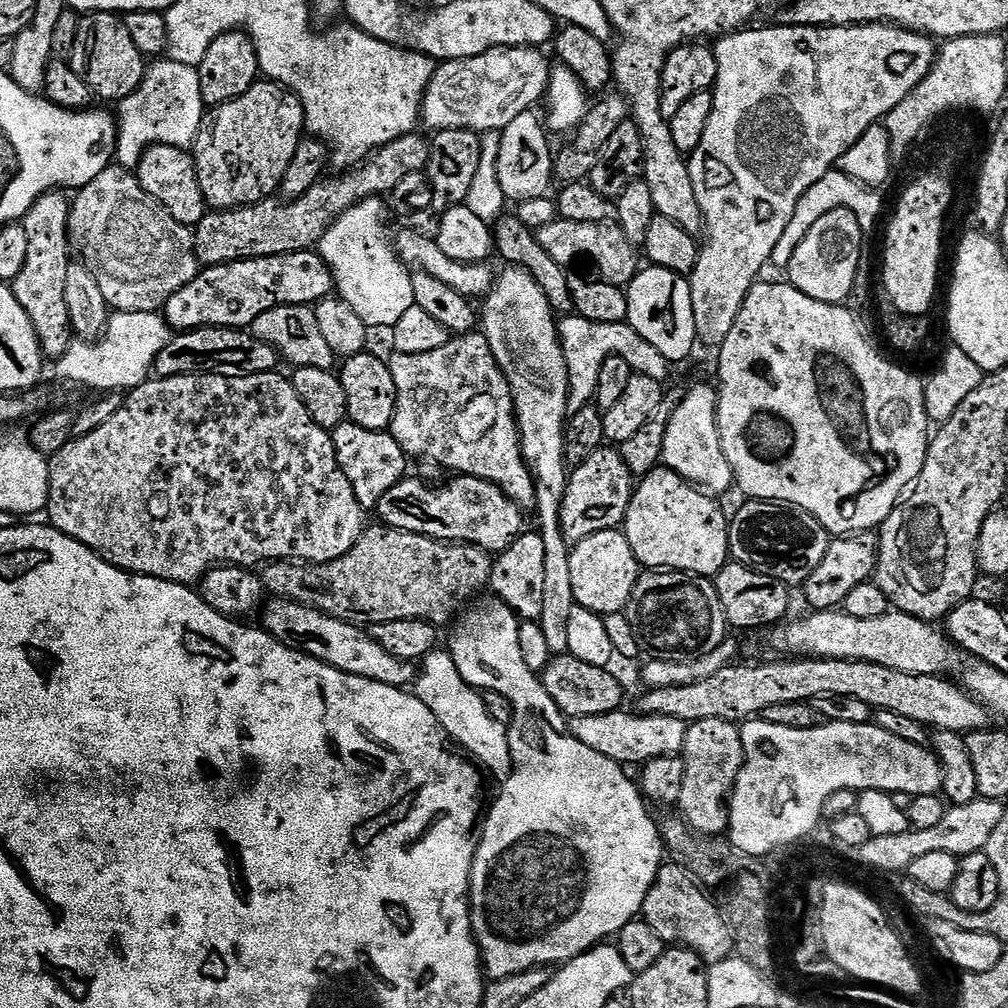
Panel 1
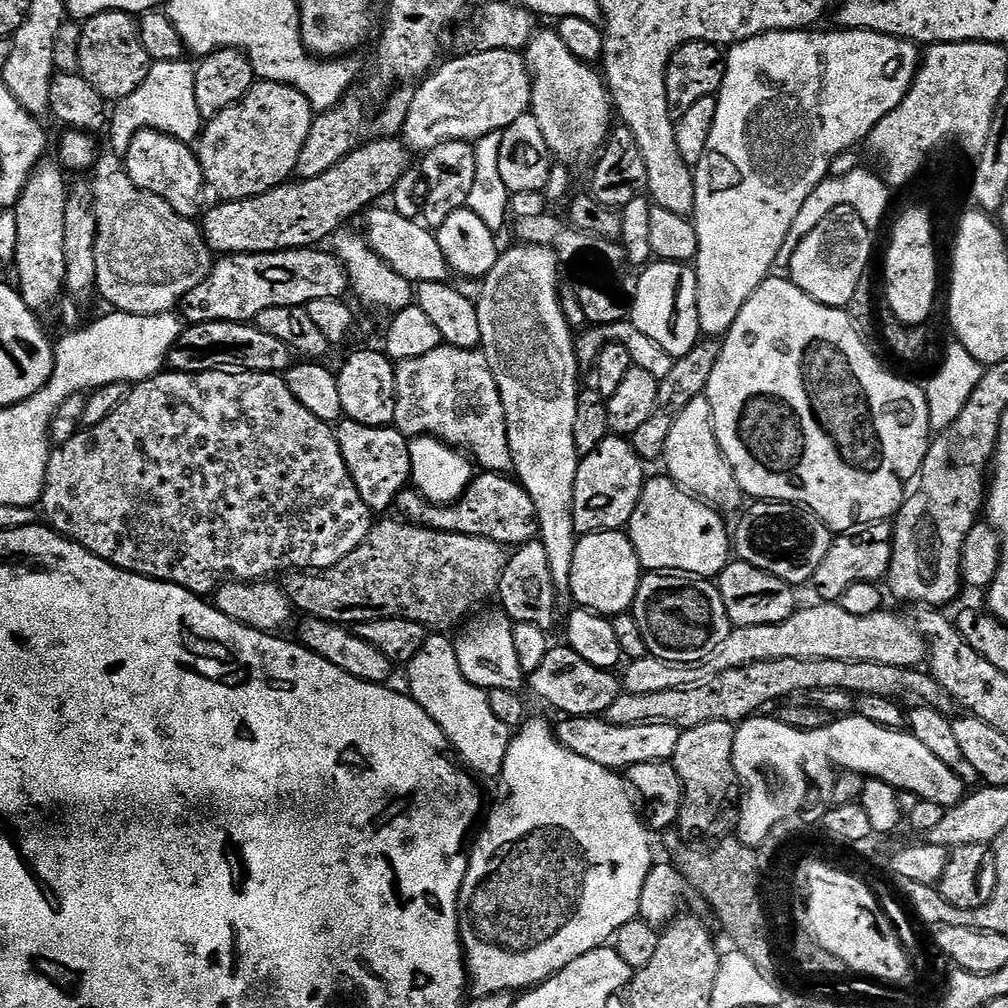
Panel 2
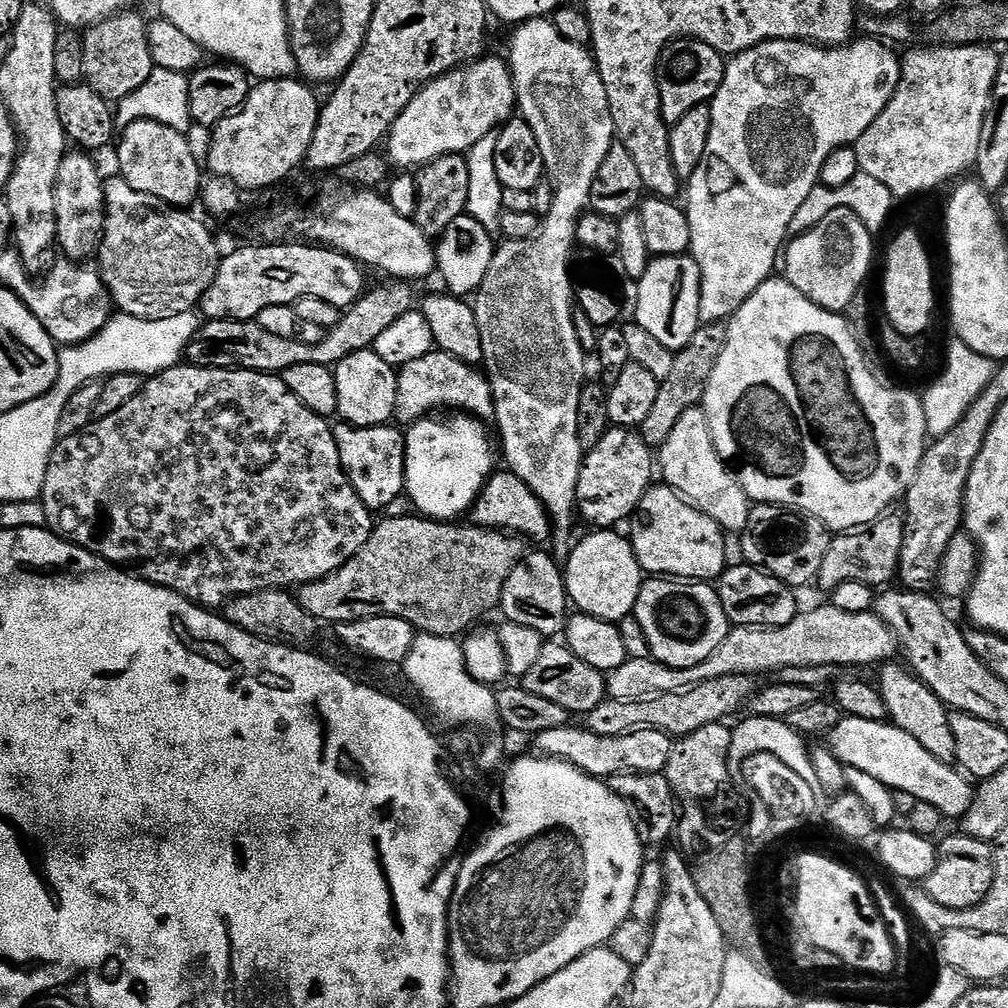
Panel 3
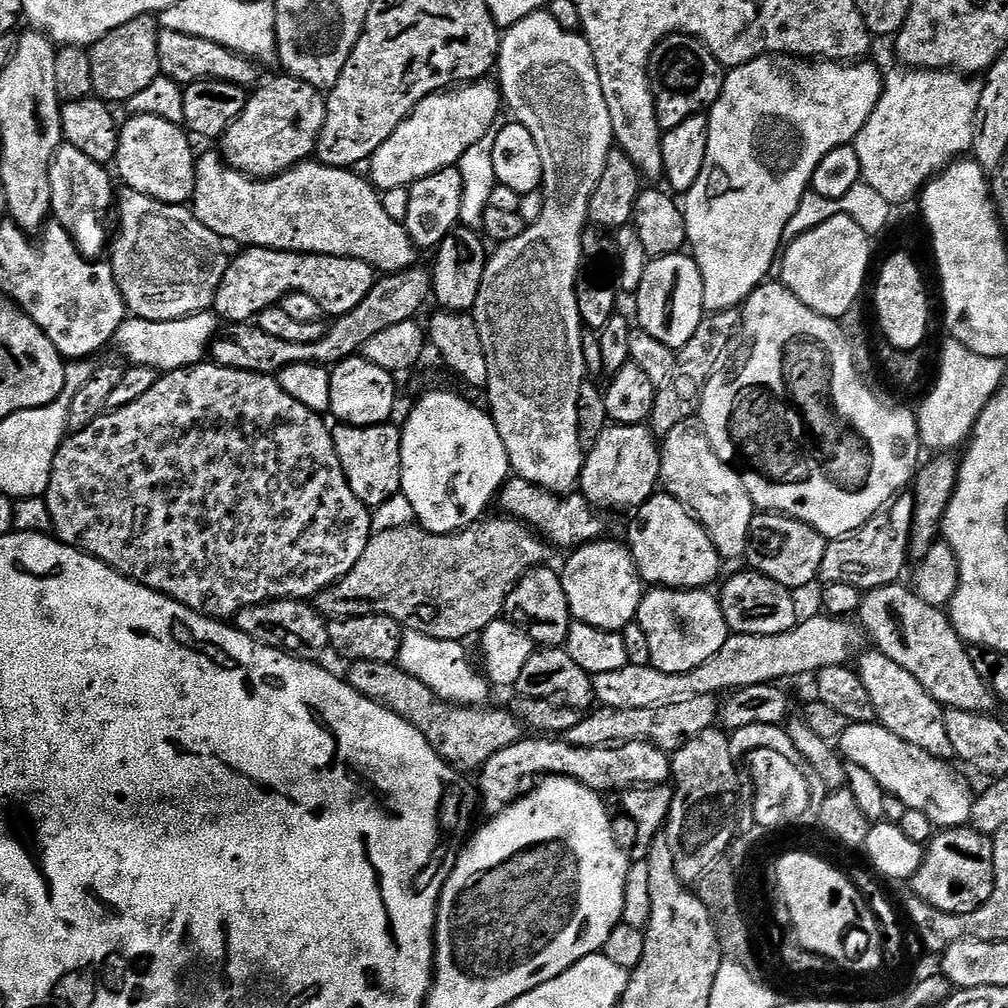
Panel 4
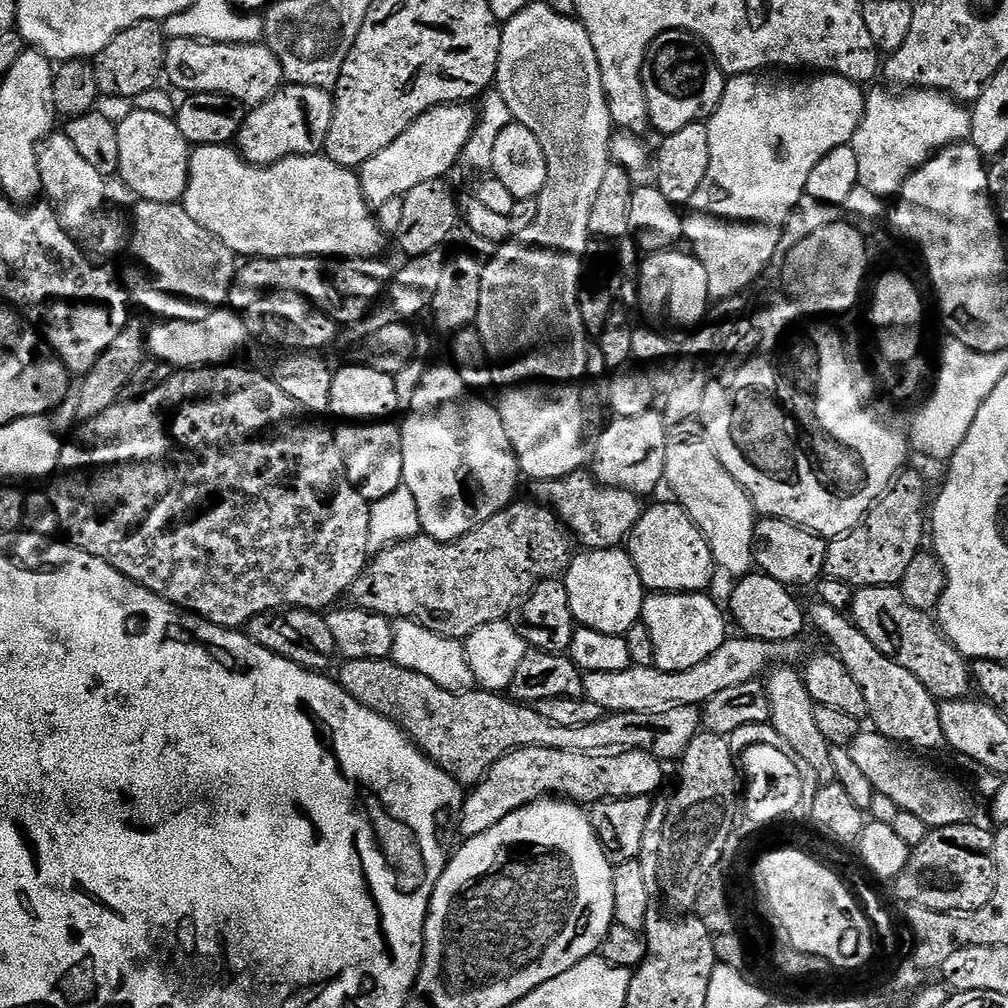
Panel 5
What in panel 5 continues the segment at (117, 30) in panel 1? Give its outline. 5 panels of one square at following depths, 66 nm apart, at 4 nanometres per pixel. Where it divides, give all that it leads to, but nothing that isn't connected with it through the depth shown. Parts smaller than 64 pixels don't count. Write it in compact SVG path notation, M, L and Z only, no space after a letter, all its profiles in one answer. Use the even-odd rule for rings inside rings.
M143 20L119 32L110 46L95 56L92 64L101 97L113 96L116 100L132 102L136 96L157 87L165 75L165 45L166 37L159 20Z

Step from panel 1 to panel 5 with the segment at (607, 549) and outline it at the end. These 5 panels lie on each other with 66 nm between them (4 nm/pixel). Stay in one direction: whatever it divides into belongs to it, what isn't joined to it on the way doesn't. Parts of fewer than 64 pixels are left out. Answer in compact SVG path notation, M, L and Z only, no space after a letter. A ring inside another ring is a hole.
M623 547L610 550L584 550L573 555L562 577L570 602L572 619L577 625L602 634L623 636L630 626L641 623L646 589L638 570Z

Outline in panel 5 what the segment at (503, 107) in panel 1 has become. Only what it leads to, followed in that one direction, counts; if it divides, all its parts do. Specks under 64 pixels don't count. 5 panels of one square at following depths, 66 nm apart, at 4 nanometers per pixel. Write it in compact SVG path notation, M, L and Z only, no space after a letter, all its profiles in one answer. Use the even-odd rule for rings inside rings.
M467 103L443 104L419 116L410 130L402 134L402 138L394 138L394 142L390 142L386 150L374 154L374 158L360 165L360 185L369 205L377 209L382 206L382 202L403 196L414 190L414 186L422 186L422 182L444 180L447 172L455 166L456 160L458 164L463 157L464 147L466 142L470 142L477 119L477 109Z

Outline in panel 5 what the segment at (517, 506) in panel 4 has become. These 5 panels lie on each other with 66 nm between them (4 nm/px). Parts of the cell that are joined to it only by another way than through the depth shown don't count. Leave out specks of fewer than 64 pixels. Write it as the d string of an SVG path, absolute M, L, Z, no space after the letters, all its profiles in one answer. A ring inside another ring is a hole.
M588 470L572 472L562 480L539 481L535 488L535 499L559 517L578 544L580 539L581 549L590 552L621 547L645 509L641 497L635 496L632 492L604 487Z

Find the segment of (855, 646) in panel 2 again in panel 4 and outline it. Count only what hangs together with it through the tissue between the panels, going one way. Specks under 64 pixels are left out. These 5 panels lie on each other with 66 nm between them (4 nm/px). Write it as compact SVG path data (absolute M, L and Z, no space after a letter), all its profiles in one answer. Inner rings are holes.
M827 614L801 619L795 628L786 634L769 636L729 635L728 641L702 666L686 674L666 674L651 666L627 664L622 670L610 670L610 674L598 674L592 681L597 701L605 708L642 710L670 706L674 702L686 702L699 696L719 697L723 688L735 690L746 686L784 682L787 676L815 674L823 668L847 665L852 656L852 647L859 642L861 633L851 628L849 621Z

